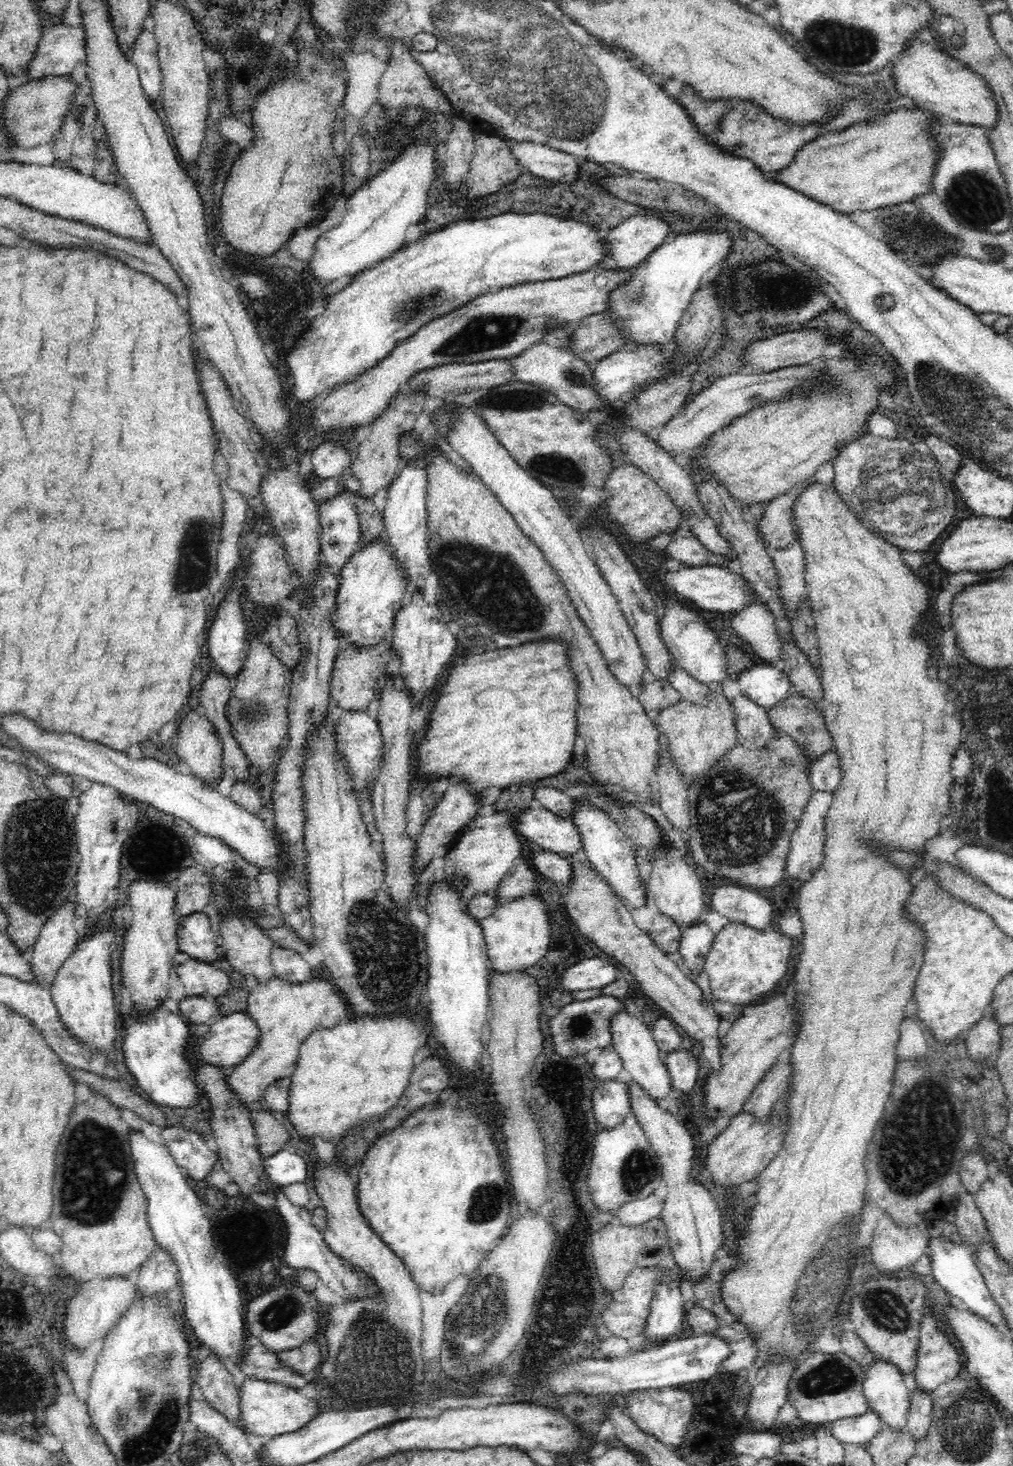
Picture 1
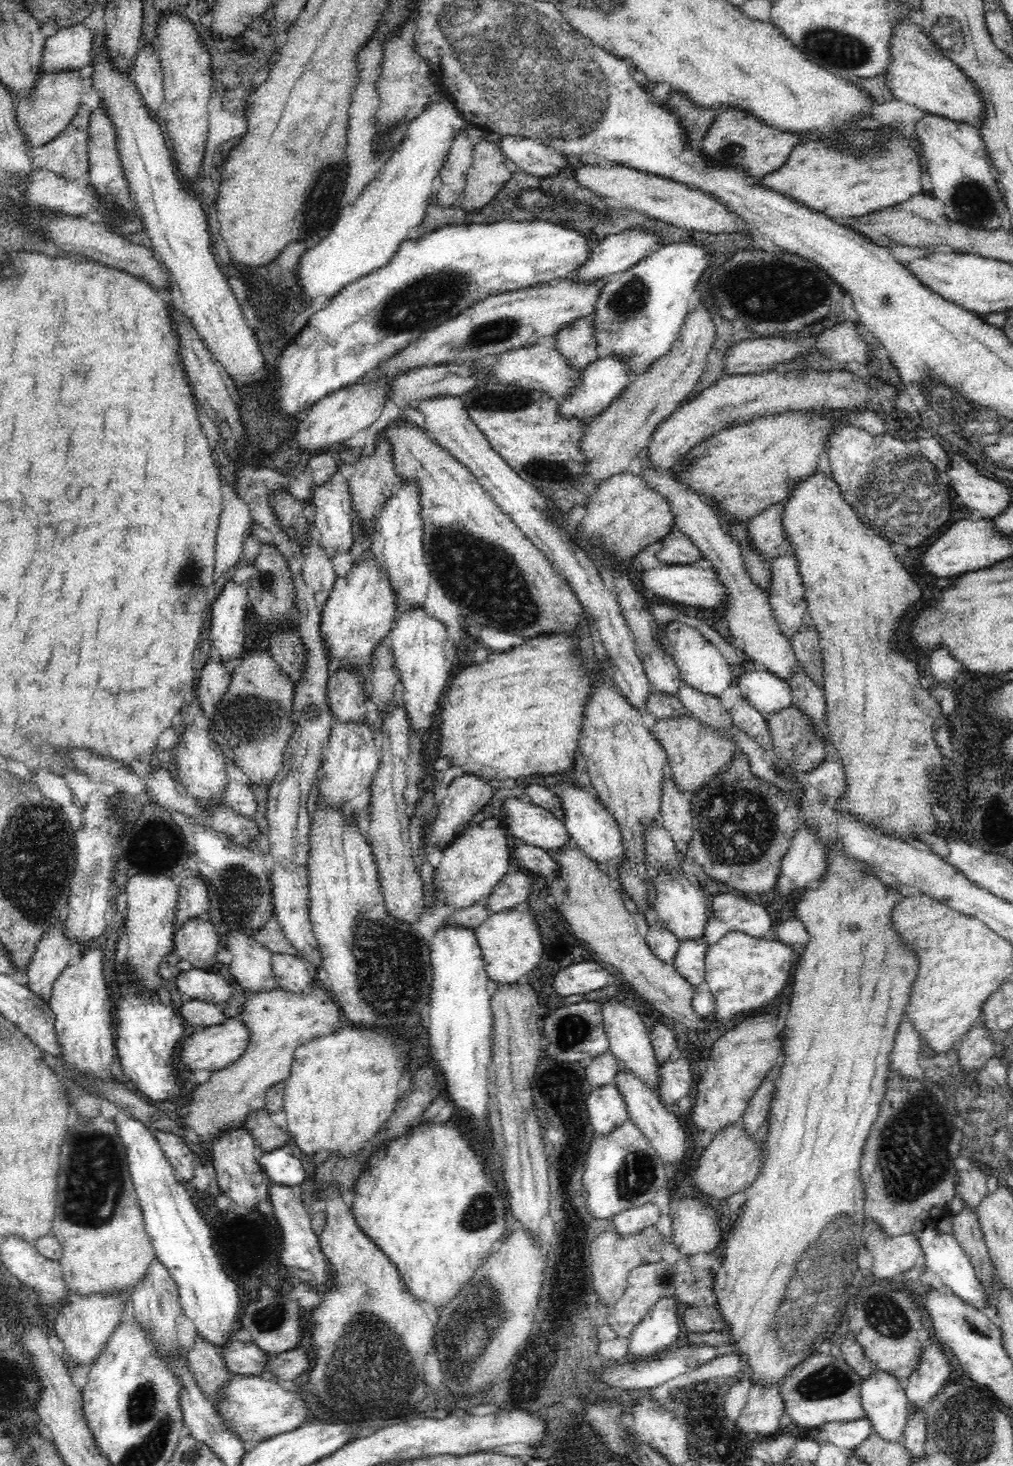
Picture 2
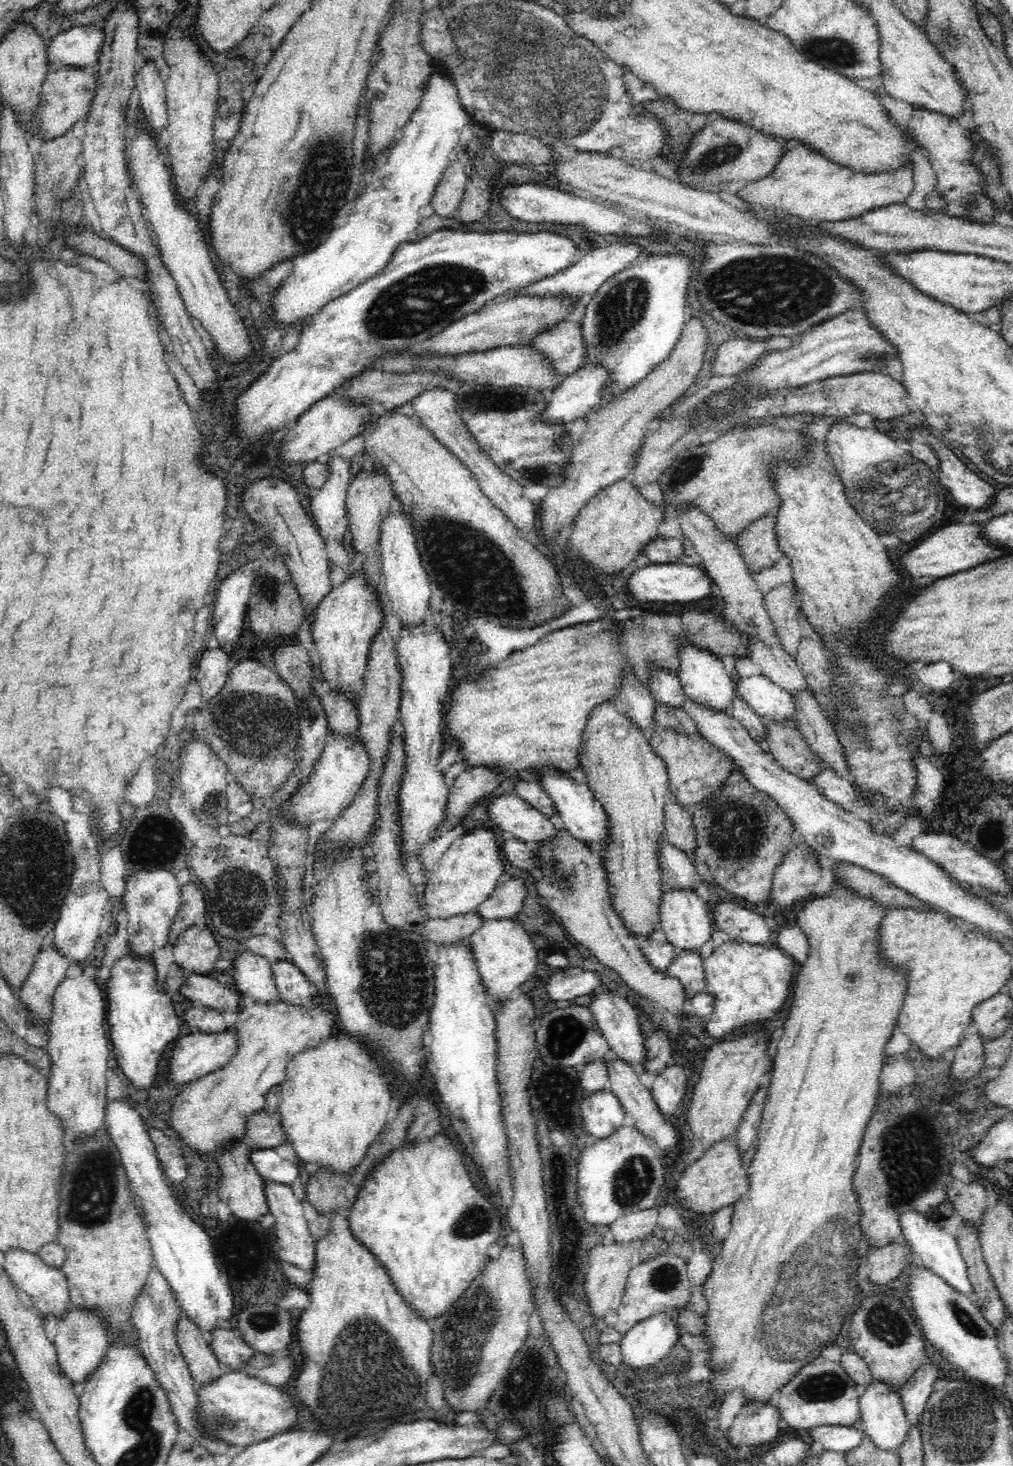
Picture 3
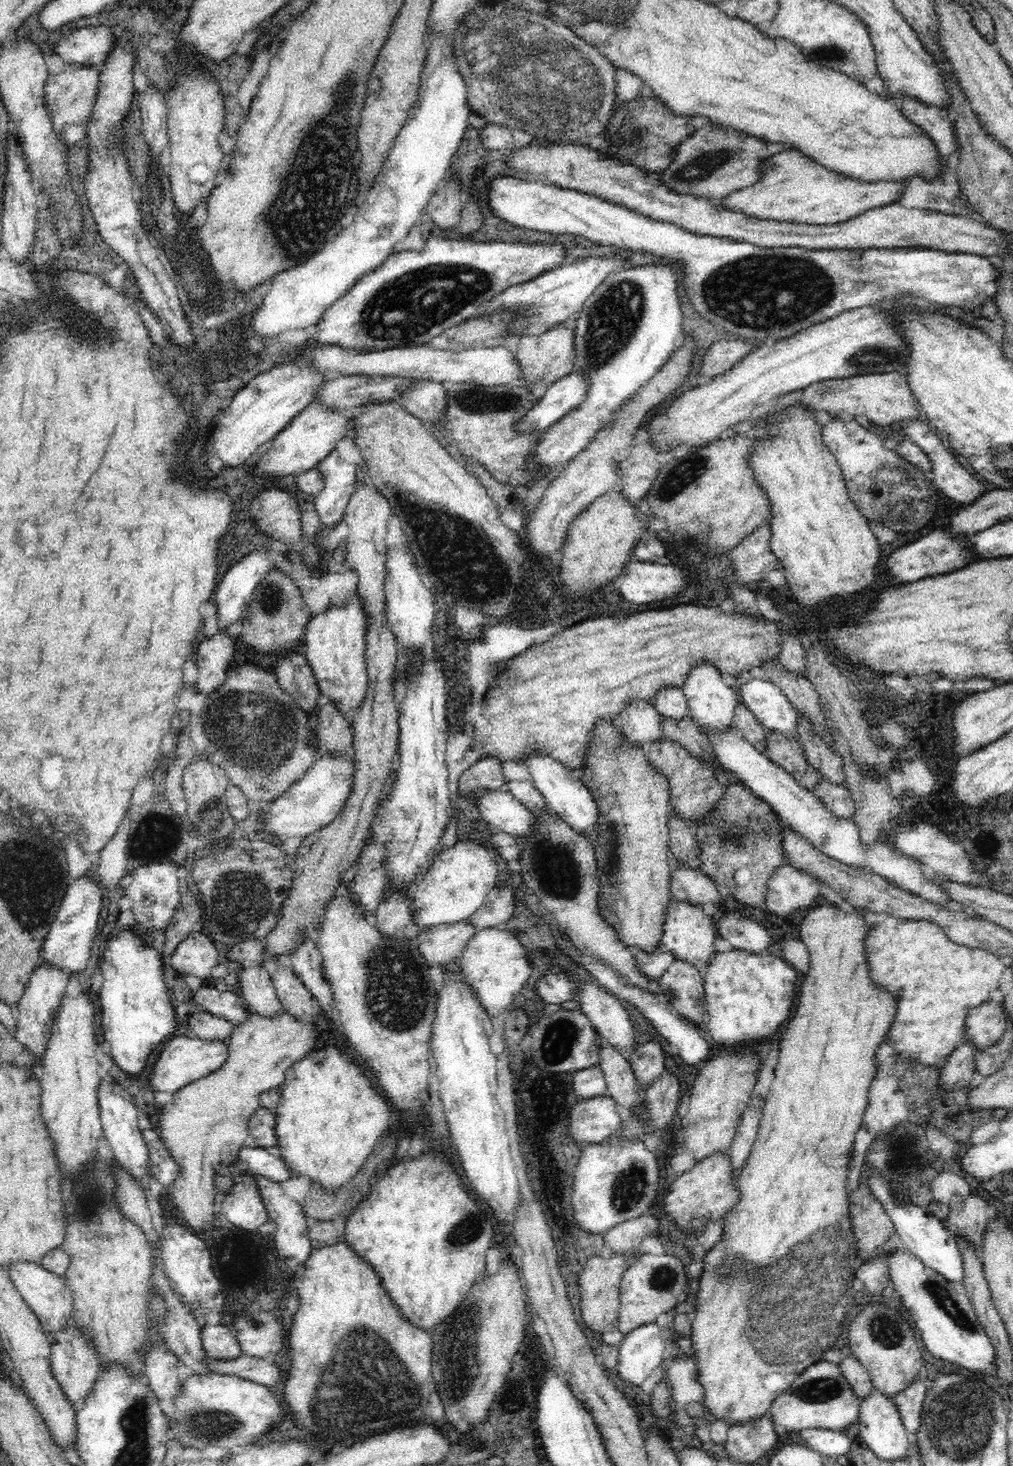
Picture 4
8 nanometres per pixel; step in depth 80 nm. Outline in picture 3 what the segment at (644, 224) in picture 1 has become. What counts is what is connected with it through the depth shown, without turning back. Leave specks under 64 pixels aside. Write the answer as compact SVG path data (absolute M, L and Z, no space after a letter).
M616 242L616 244L610 244L608 248L598 248L598 250L590 250L590 252L586 251L576 261L574 266L568 266L567 269L564 269L563 272L556 273L555 276L548 277L547 279L512 292L514 294L524 295L547 295L548 293L561 293L562 291L566 291L573 298L581 298L585 302L592 297L605 280L608 280L608 278L620 271L626 270L636 260L640 260L642 257L641 254L643 253L640 251L640 245L636 242Z

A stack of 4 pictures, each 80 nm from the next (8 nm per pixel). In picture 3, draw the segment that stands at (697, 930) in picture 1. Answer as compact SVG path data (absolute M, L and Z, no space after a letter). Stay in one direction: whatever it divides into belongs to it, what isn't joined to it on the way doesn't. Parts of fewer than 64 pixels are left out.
M680 950L678 956L667 966L668 973L674 975L686 987L687 997L705 992L705 970L700 950Z

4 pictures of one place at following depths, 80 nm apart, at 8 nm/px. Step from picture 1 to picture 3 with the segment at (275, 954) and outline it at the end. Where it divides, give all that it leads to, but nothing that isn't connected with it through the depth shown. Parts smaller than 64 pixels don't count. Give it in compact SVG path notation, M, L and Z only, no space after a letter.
M278 960L272 964L272 970L278 998L284 1003L309 1005L310 1001L316 1001L319 997L319 990L304 976L297 964L290 960Z

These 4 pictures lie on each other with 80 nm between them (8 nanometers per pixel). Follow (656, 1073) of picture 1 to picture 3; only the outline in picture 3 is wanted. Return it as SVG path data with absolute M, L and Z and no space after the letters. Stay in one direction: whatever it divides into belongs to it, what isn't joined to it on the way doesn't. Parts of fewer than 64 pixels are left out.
M598 989L591 993L591 1001L588 1003L591 1010L594 1011L594 1017L598 1023L600 1032L606 1037L610 1045L610 1055L619 1058L619 1060L626 1061L629 1066L637 1069L642 1067L644 1069L648 1064L646 1053L646 1045L642 1032L640 1031L640 1023L636 1010L630 1002L622 999L614 993Z

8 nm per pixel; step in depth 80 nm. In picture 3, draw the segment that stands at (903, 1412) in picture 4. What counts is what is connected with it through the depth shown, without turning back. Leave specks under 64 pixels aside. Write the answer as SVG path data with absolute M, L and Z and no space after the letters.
M922 1364L914 1372L914 1376L898 1390L911 1426L919 1424L936 1378L938 1378L938 1366L936 1364Z

